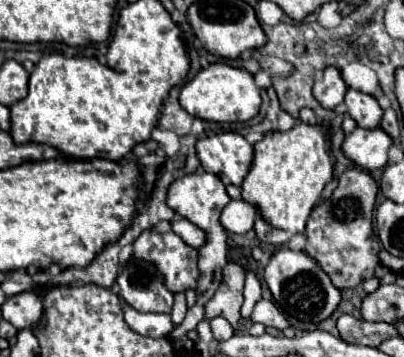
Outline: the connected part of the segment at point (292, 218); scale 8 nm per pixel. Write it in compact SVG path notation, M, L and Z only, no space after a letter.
M297 122L287 132L269 132L255 144L249 174L241 184L241 196L259 212L255 234L261 242L283 246L291 236L305 232L305 220L313 206L321 200L325 184L333 178L333 164L325 148L321 126Z

